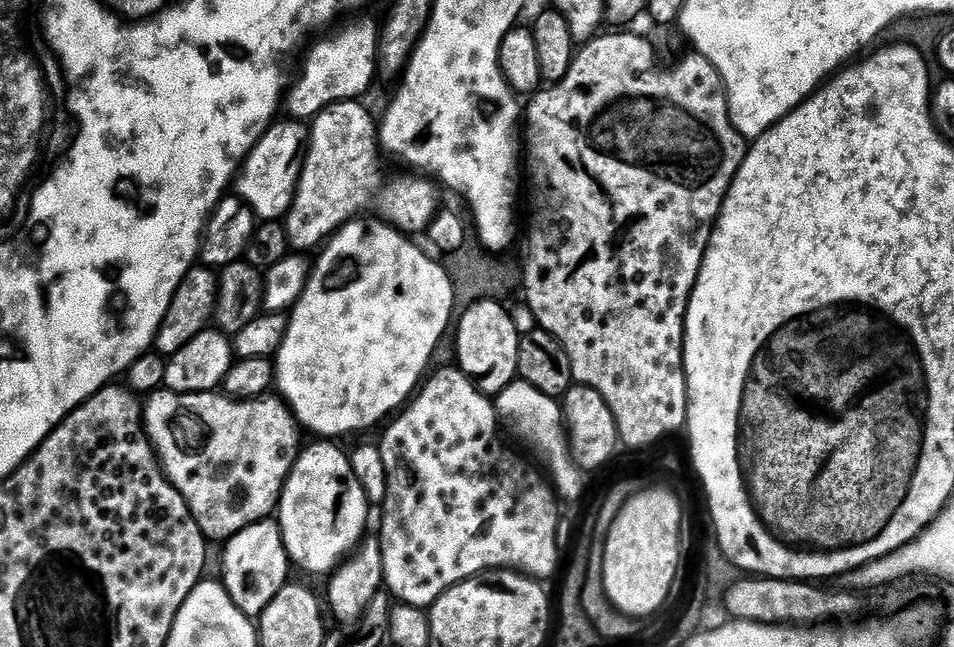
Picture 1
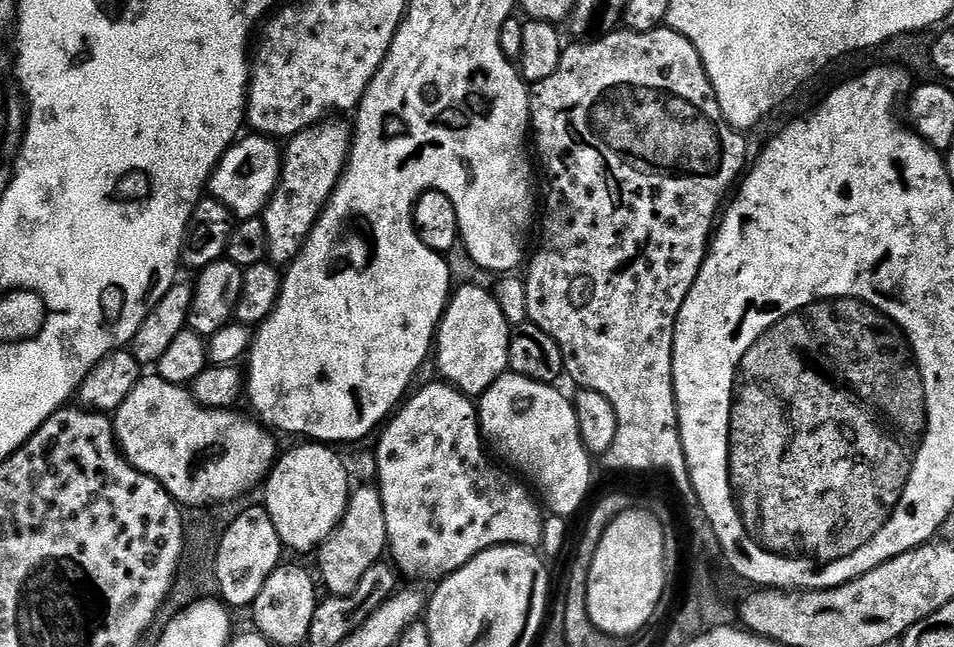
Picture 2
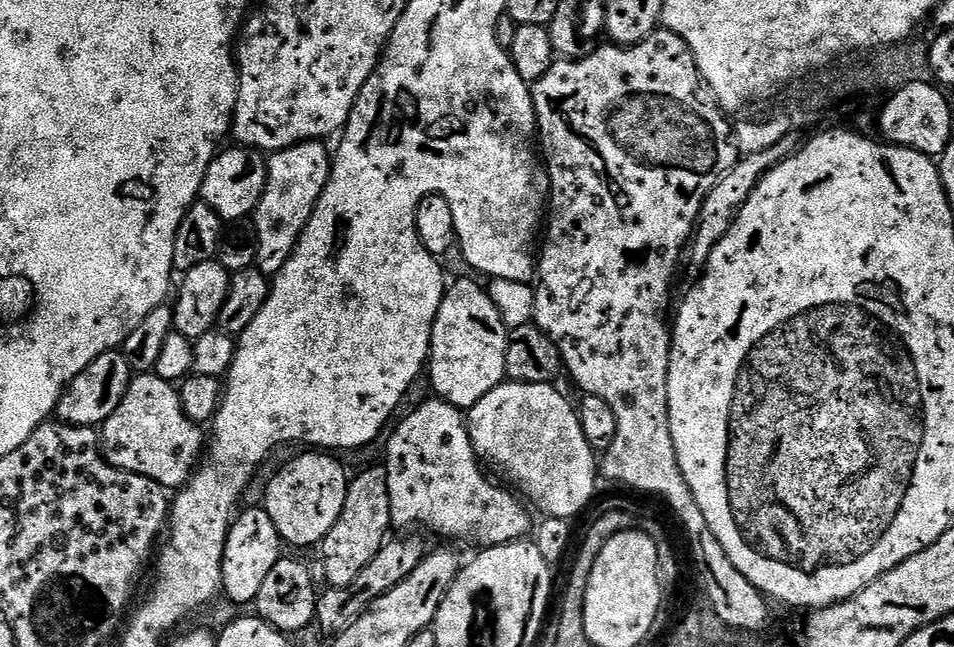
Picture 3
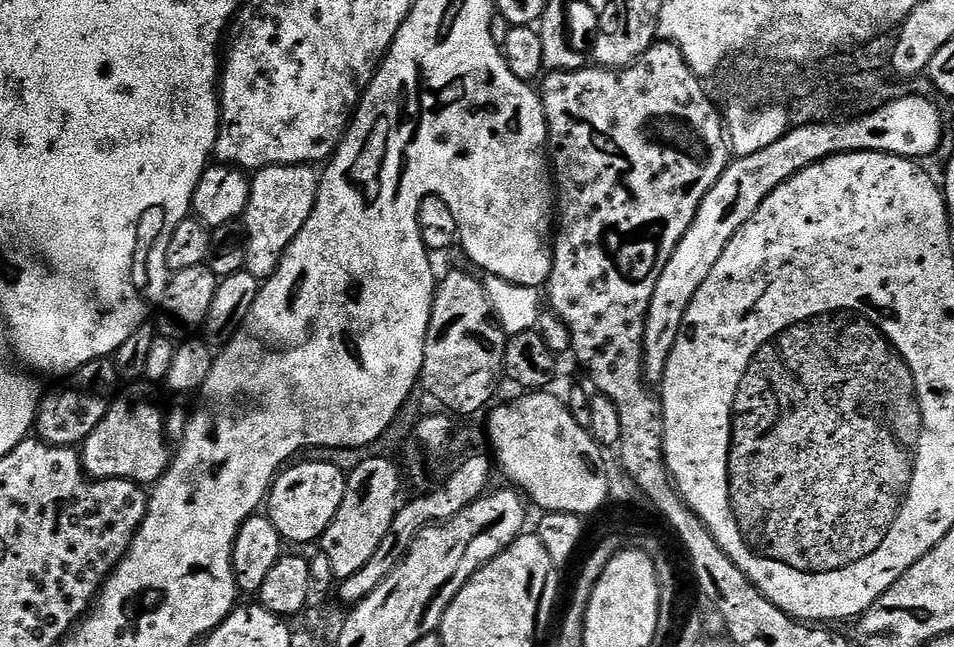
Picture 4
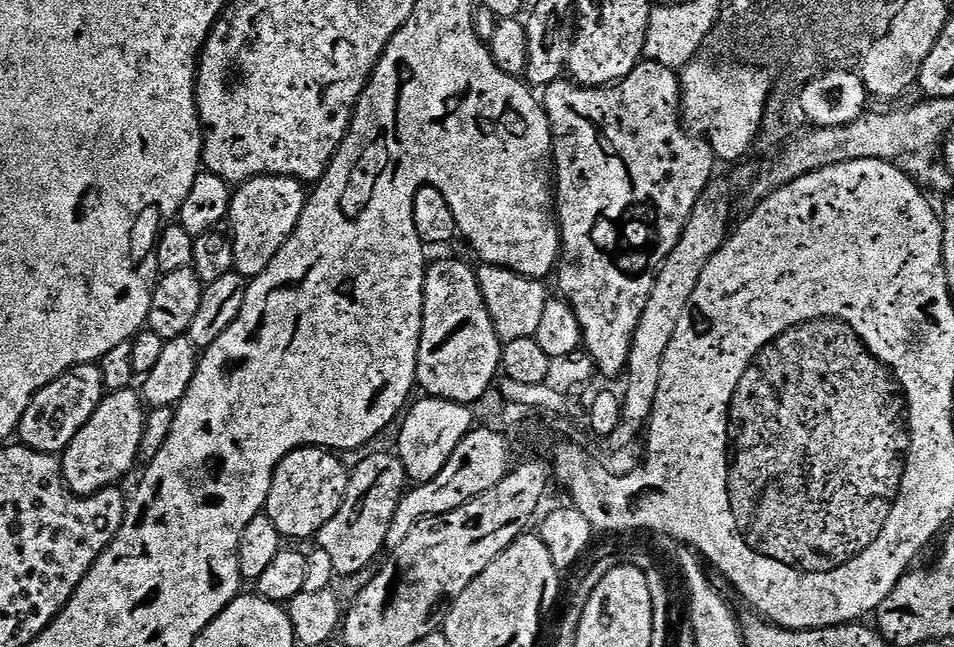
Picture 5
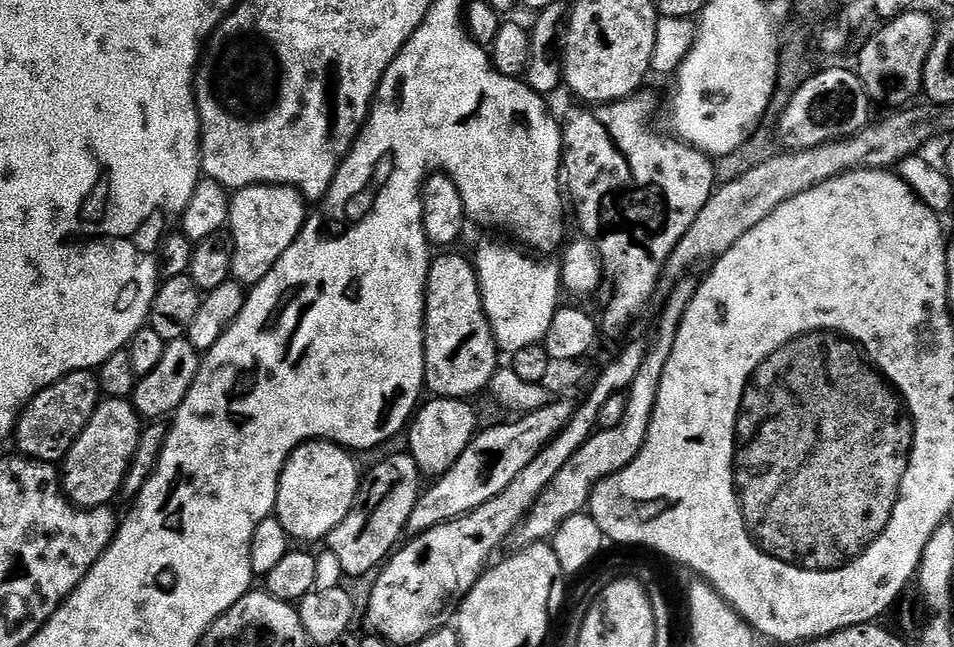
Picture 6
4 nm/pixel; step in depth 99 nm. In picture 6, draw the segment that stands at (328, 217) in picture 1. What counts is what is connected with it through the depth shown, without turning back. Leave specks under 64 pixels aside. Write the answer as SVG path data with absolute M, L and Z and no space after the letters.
M252 184L249 188L242 188L233 191L230 196L230 203L227 208L227 223L226 232L230 237L230 243L232 245L232 261L231 261L231 279L235 280L237 284L241 286L251 286L258 283L265 274L273 268L278 262L278 258L284 251L288 249L289 246L296 240L299 236L299 232L303 230L304 221L306 219L306 211L304 212L304 207L306 207L306 201L295 188L285 188L283 184Z

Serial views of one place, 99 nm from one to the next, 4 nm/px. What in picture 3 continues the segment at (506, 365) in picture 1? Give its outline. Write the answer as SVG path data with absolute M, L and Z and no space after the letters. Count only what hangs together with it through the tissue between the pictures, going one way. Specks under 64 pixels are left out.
M457 279L452 285L445 291L444 301L440 303L440 310L432 324L430 385L439 399L453 404L455 408L467 410L486 398L490 390L505 383L510 329L483 287L463 279Z

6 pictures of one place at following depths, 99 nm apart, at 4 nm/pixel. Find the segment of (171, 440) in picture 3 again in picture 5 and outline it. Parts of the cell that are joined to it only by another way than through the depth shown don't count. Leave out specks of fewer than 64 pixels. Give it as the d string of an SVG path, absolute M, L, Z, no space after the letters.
M128 388L122 389L121 392L109 391L90 418L90 422L86 422L82 430L78 430L70 446L62 453L64 479L77 496L93 496L103 488L113 487L120 482L116 480L122 479L135 466L136 459L140 456L140 443L144 440L144 408L146 409L146 404L139 391L131 392Z

